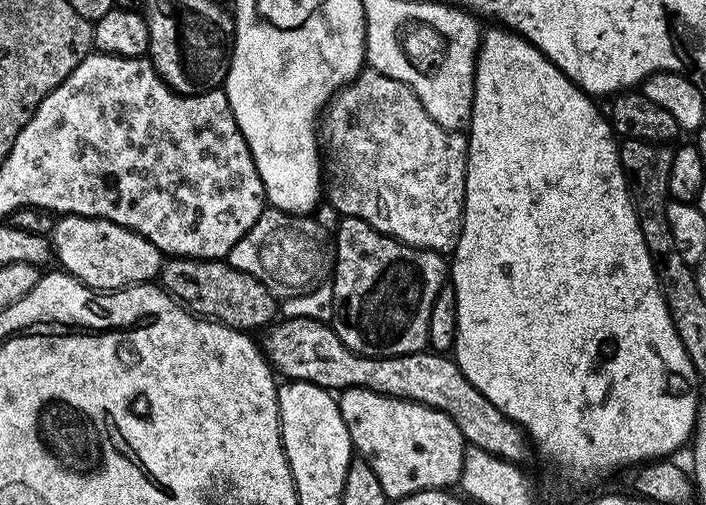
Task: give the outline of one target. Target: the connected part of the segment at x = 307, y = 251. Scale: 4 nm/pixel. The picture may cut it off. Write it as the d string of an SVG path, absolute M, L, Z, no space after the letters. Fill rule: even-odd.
M266 208L254 226L231 248L226 259L228 264L234 266L235 269L258 278L264 286L271 290L273 296L278 300L283 300L302 295L317 283L318 277L316 275L319 274L320 263L324 260L321 238L325 234L325 229L313 217Z

